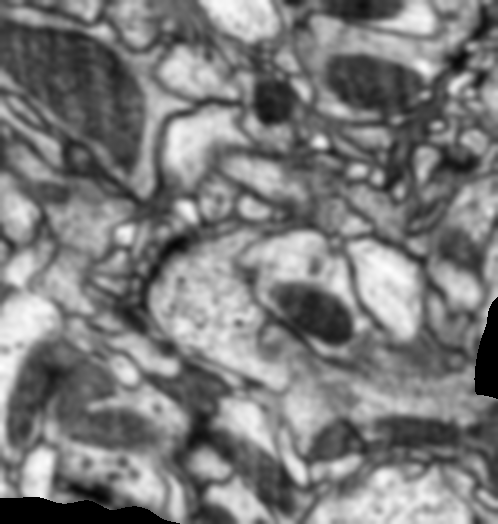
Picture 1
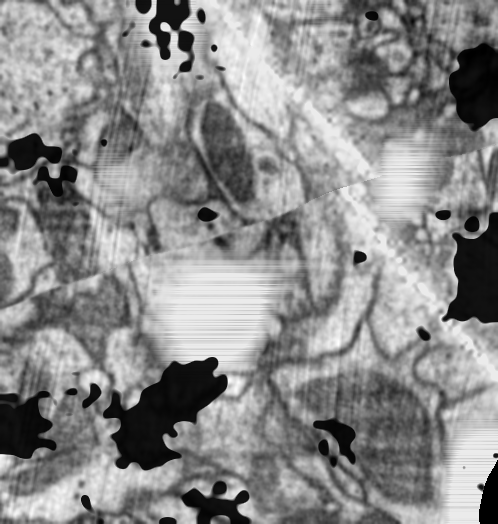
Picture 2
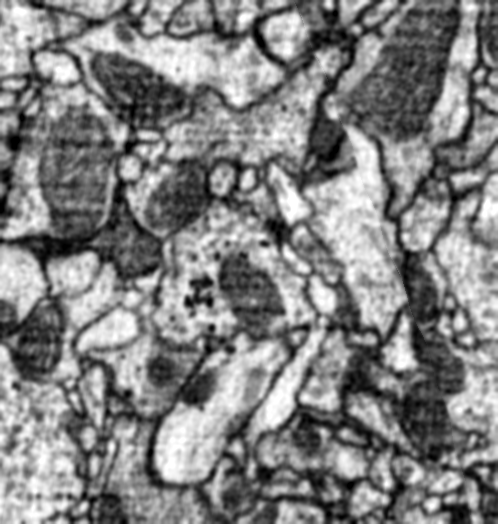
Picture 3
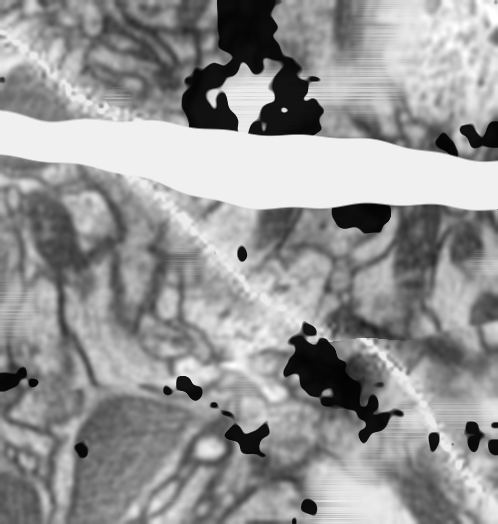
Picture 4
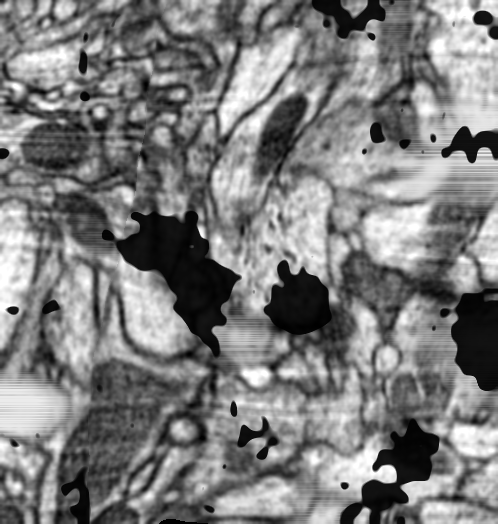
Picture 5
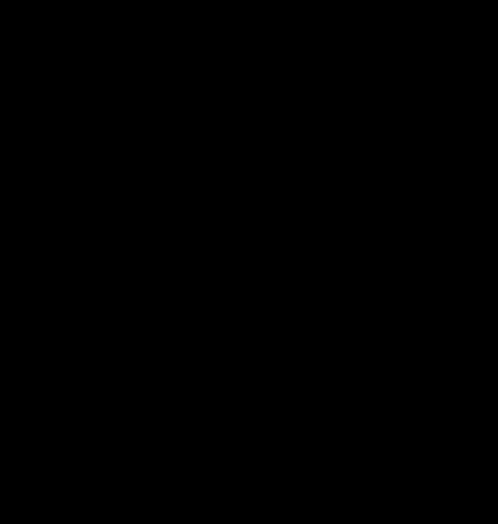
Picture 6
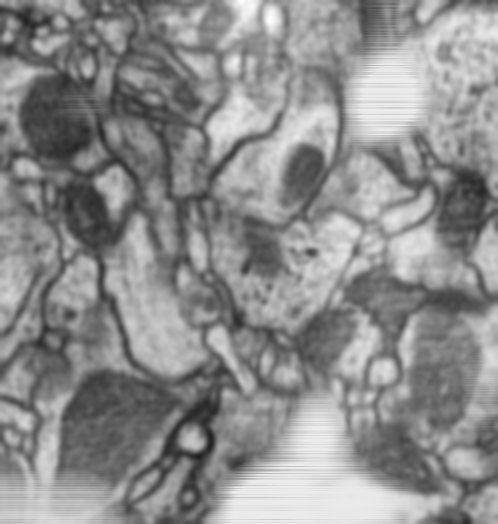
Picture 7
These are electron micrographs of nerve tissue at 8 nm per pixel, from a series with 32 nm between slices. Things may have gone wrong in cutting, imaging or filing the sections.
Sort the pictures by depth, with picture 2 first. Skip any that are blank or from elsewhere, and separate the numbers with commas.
2, 1, 5, 4, 7, 3

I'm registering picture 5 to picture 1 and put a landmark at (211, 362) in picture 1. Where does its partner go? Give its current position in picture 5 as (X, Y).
(330, 274)

